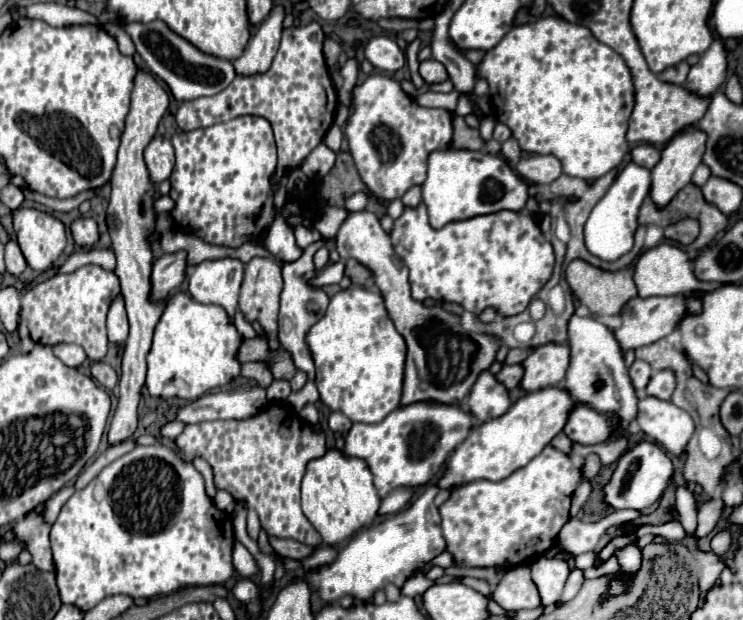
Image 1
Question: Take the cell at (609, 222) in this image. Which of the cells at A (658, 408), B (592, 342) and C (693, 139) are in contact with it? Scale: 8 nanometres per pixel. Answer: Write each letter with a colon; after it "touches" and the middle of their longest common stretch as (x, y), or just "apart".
A: apart
B: apart
C: touches (650, 183)

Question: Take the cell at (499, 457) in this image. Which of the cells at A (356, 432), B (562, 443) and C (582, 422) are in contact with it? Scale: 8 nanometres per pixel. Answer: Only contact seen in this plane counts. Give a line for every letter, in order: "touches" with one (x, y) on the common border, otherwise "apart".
A: touches (458, 445)
B: touches (554, 435)
C: touches (567, 416)

